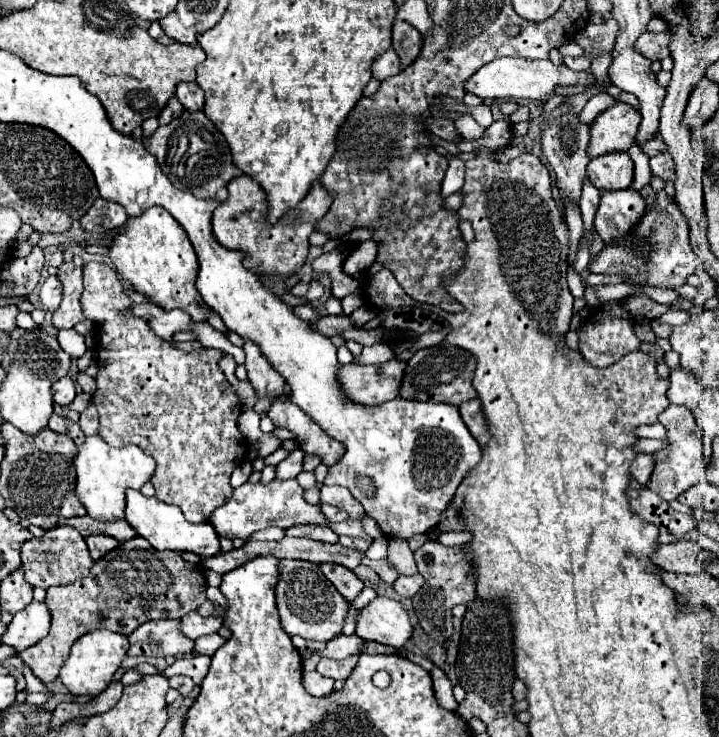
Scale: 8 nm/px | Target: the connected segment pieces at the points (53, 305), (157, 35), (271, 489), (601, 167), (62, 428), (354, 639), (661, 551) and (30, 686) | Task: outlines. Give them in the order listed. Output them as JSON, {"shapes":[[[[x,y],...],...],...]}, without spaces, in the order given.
{"shapes":[[[[49,277],[43,285],[41,285],[41,303],[45,309],[49,311],[55,311],[61,303],[61,297],[63,297],[63,289],[61,289],[61,281],[57,277]]],[[[153,21],[153,23],[149,25],[149,35],[151,35],[155,41],[159,41],[161,45],[169,45],[169,43],[173,43],[173,39],[169,39],[169,37],[165,35],[165,31],[161,29],[159,21]]],[[[273,479],[271,483],[245,483],[241,487],[237,487],[233,491],[233,497],[215,511],[215,515],[211,515],[211,523],[215,521],[215,533],[219,537],[227,537],[227,539],[249,539],[249,535],[253,535],[255,531],[261,531],[265,527],[277,525],[281,529],[289,529],[293,525],[327,525],[331,527],[335,533],[339,535],[349,535],[349,537],[367,537],[363,531],[361,521],[341,521],[341,523],[331,523],[325,521],[325,515],[321,513],[319,505],[309,505],[303,499],[303,489],[299,487],[297,479]]],[[[607,153],[591,159],[587,175],[599,191],[629,189],[633,181],[633,161],[629,159],[629,153]]],[[[53,413],[51,421],[49,421],[49,429],[55,431],[55,433],[65,433],[65,435],[69,435],[69,437],[75,441],[77,447],[85,441],[85,435],[81,433],[79,423],[73,423],[73,421],[69,421],[69,419],[63,419],[63,417],[59,417],[57,413]]],[[[341,634],[326,644],[321,655],[329,659],[345,659],[351,655],[359,655],[363,651],[363,647],[365,647],[365,641],[356,634],[349,637]]],[[[677,541],[673,545],[659,545],[651,555],[651,563],[663,571],[701,573],[699,551],[701,547],[697,541]]],[[[23,665],[23,669],[21,669],[21,671],[23,671],[23,675],[26,680],[27,685],[25,691],[27,693],[43,692],[52,694],[52,692],[33,675],[31,669],[27,667],[27,665]]]]}

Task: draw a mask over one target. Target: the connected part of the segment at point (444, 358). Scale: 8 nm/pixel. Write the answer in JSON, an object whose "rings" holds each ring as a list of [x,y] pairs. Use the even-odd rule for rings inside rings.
{"rings":[[[437,345],[437,347],[419,349],[409,359],[405,379],[401,385],[401,397],[417,399],[417,401],[437,401],[449,405],[459,405],[463,401],[475,399],[477,393],[473,391],[471,385],[475,365],[477,365],[475,357],[457,345],[445,345],[445,347]]]}

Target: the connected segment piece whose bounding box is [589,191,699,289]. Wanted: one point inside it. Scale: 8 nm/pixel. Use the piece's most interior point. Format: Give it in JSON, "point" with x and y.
{"point":[658,252]}

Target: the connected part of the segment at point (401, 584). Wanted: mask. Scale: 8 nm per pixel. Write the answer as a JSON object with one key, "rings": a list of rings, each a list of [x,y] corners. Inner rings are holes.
{"rings":[[[401,575],[401,577],[393,583],[393,589],[395,589],[399,595],[403,595],[403,597],[413,597],[413,595],[421,589],[423,583],[425,583],[425,581],[423,581],[421,575],[411,575],[411,577]]]}

